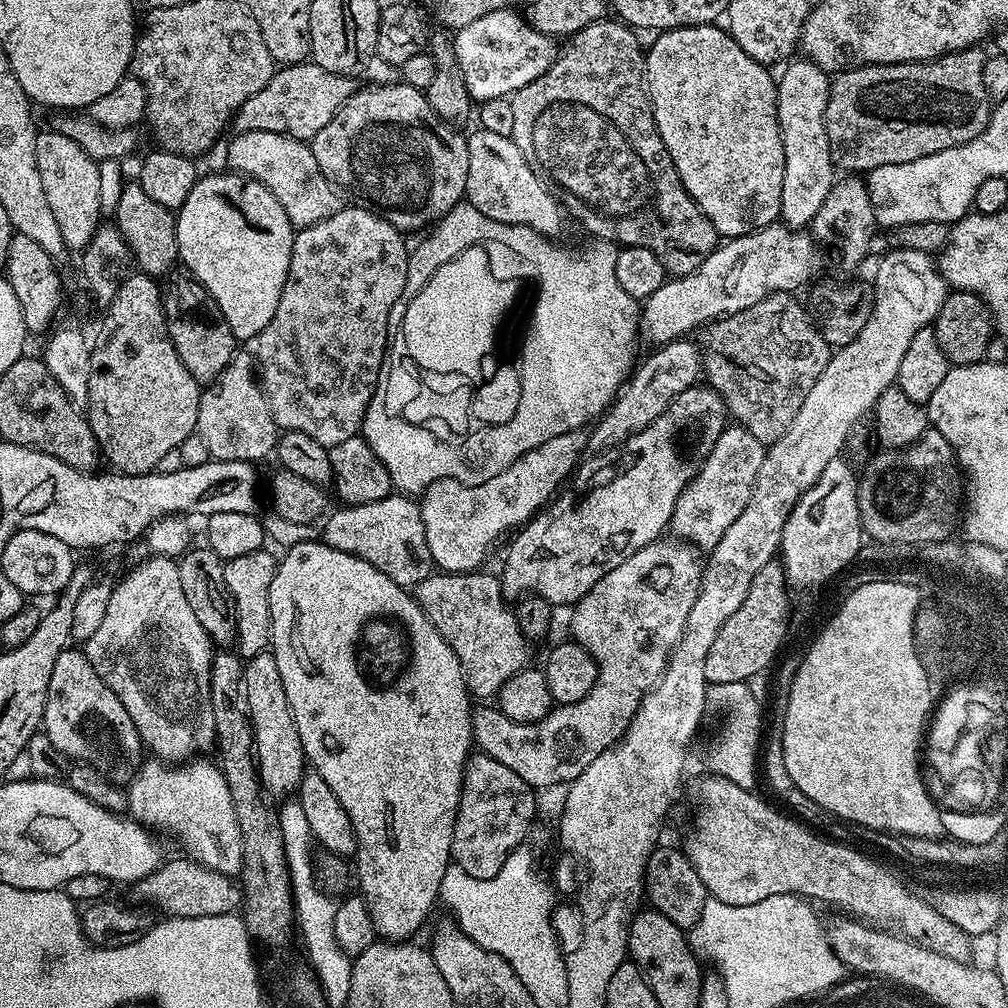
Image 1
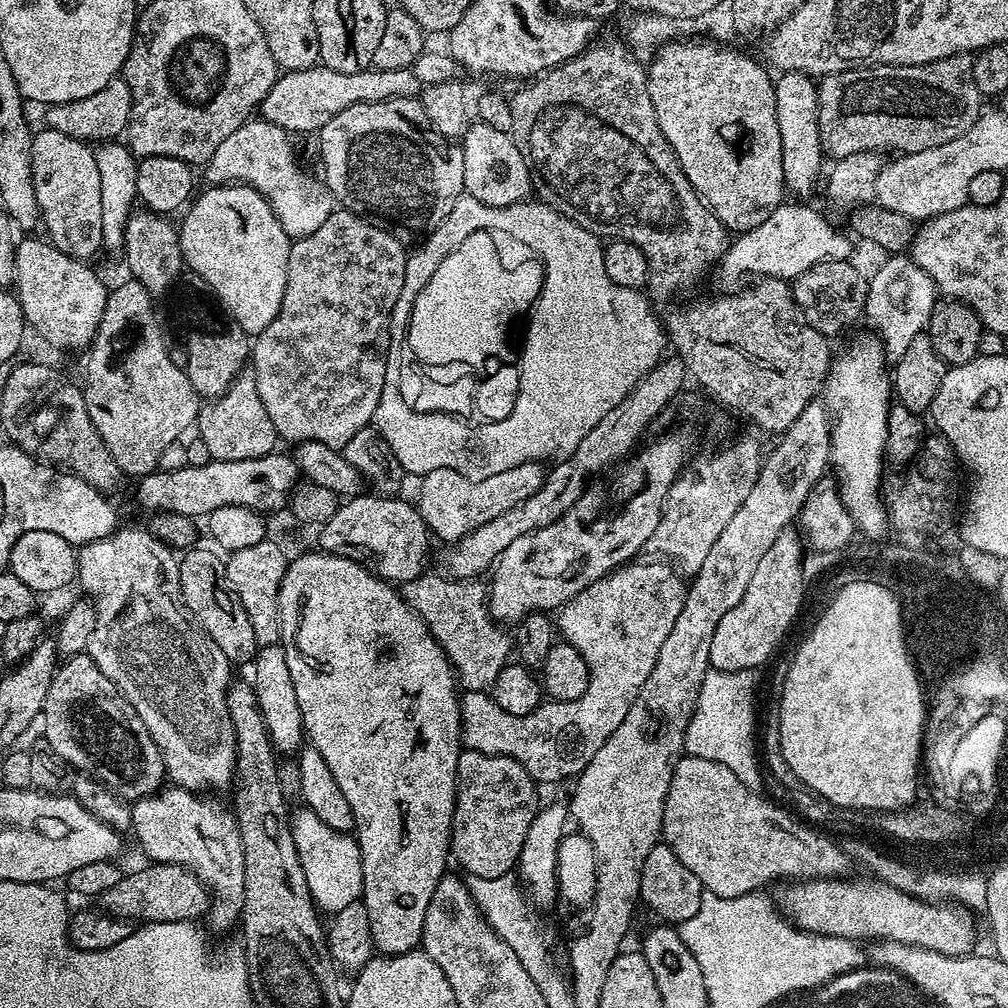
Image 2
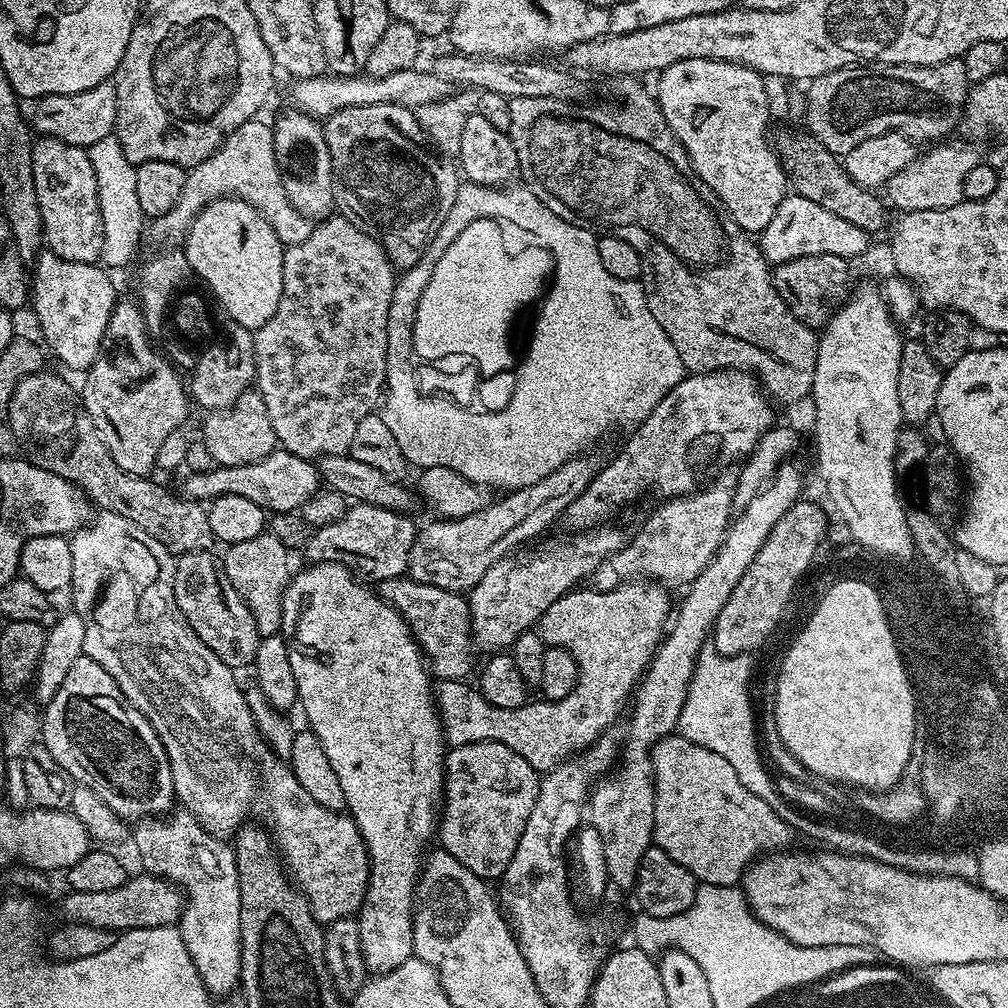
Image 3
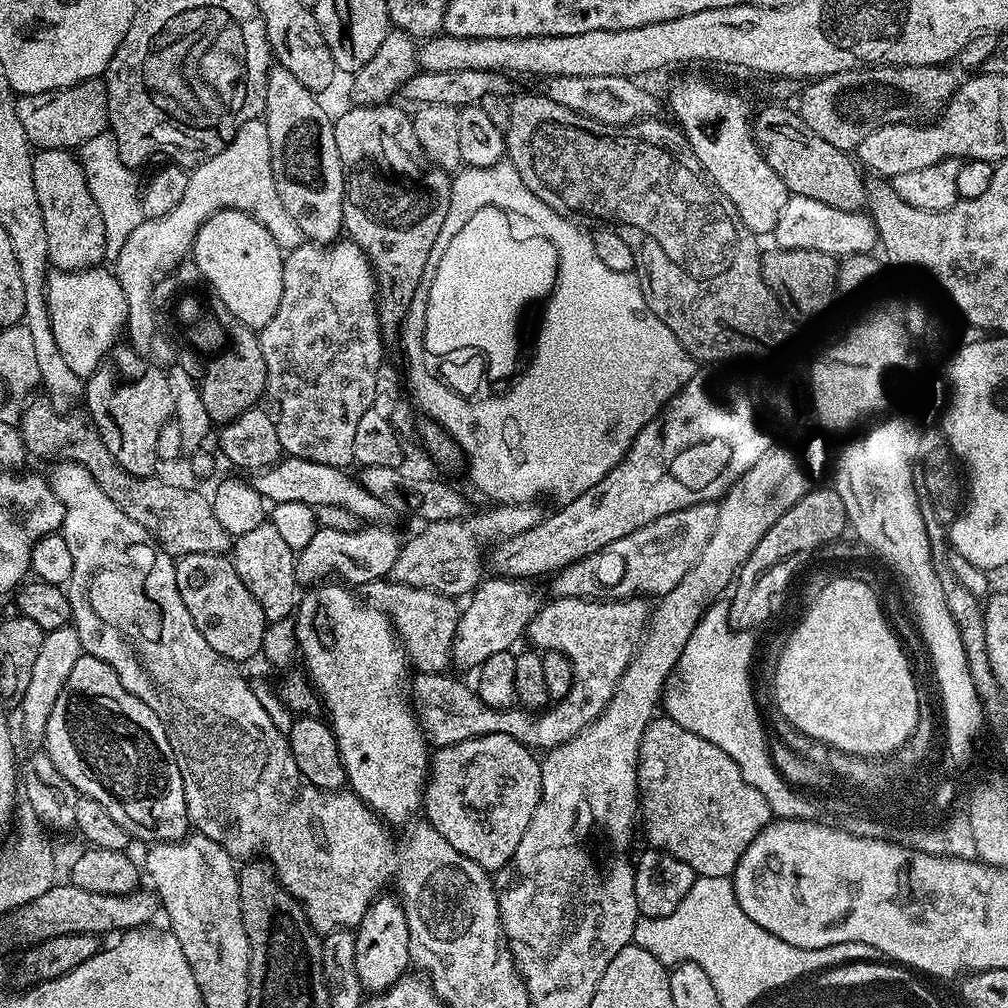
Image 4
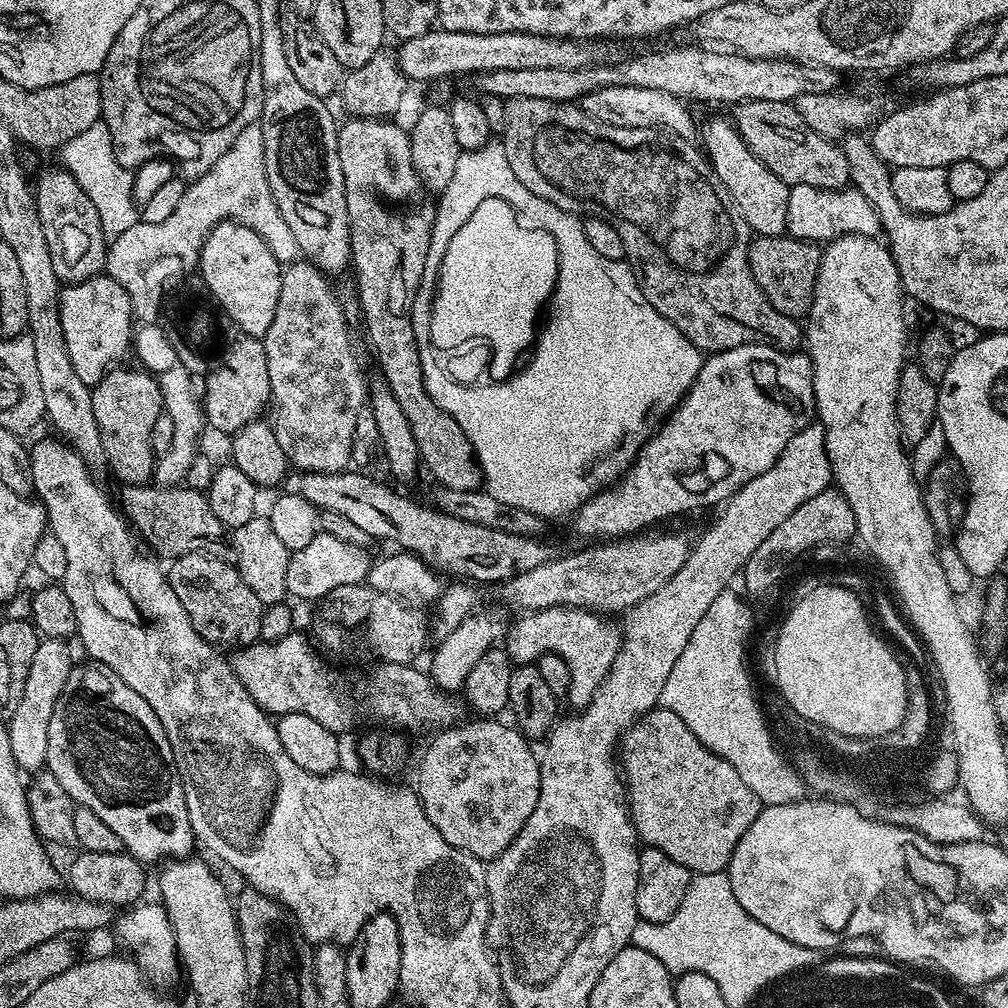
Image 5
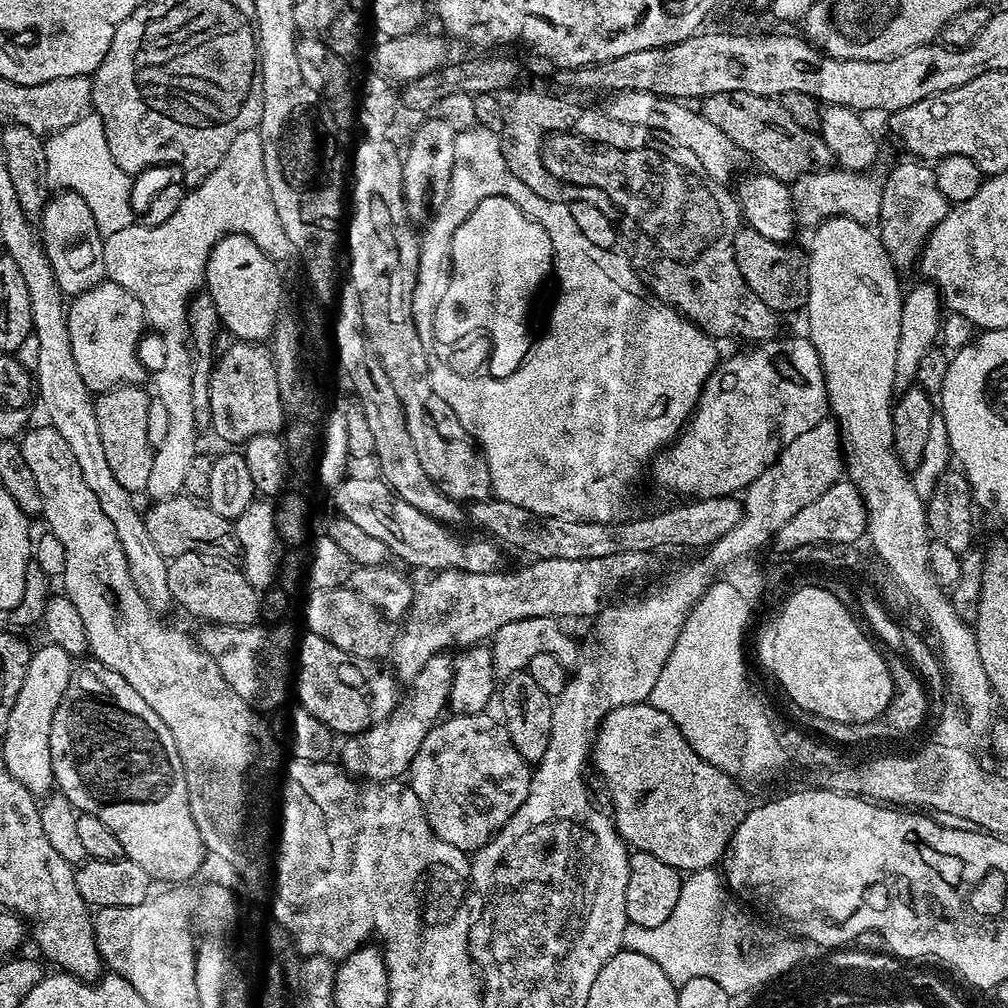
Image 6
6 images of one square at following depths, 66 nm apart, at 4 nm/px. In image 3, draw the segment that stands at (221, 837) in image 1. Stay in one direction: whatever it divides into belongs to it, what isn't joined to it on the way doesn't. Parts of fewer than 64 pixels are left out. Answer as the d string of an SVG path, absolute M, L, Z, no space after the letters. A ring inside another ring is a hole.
M176 810L163 818L139 821L130 840L136 843L136 852L144 867L141 869L147 875L160 876L182 889L186 903L178 921L180 937L209 993L216 998L228 996L232 991L235 993L240 987L240 883L233 845L227 839L205 830L187 810Z

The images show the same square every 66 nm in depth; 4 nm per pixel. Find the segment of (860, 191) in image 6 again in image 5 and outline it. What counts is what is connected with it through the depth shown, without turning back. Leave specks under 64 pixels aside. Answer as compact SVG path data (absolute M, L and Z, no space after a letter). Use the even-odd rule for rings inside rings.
M794 185L789 187L786 202L786 232L795 240L811 240L827 242L840 236L871 236L881 235L880 219L866 202L864 195L857 188L818 189L812 185Z

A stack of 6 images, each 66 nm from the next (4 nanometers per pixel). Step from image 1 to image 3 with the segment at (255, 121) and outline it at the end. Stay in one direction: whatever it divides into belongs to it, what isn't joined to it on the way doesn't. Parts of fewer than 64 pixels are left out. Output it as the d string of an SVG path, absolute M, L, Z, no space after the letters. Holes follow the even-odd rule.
M423 67L394 70L394 74L386 76L338 76L325 74L297 80L291 86L293 109L306 113L307 116L327 118L338 110L346 110L350 106L378 106L379 104L397 104L403 108L415 109L427 106L429 102L438 102L442 98L453 95L454 85L446 82L446 78L438 78L431 70Z

